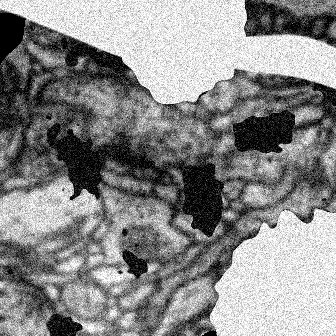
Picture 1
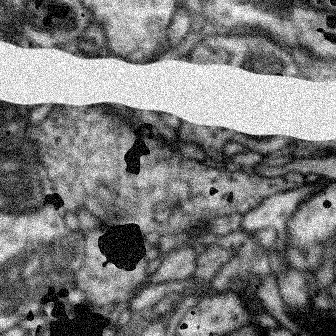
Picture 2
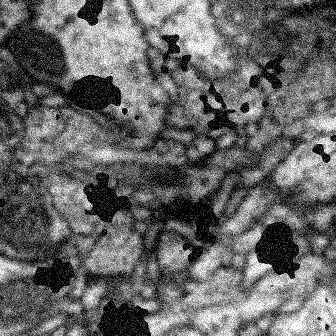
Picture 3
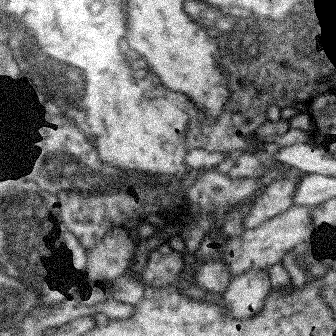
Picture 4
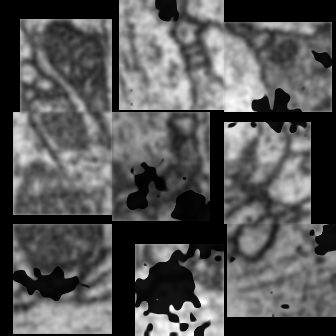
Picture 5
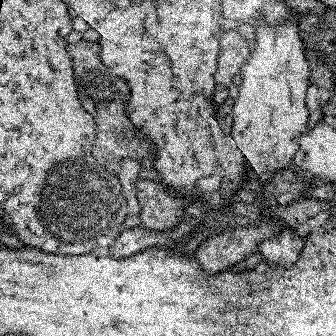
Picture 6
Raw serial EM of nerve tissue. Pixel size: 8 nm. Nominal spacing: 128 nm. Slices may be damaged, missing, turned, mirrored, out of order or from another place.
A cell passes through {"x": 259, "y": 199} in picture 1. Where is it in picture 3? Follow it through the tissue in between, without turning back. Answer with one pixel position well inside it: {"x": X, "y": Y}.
{"x": 308, "y": 157}

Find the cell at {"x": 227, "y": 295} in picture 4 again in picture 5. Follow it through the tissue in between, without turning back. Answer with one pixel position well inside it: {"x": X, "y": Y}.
{"x": 252, "y": 241}

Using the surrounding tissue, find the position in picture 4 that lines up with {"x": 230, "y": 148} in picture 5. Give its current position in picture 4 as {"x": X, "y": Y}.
{"x": 260, "y": 165}

